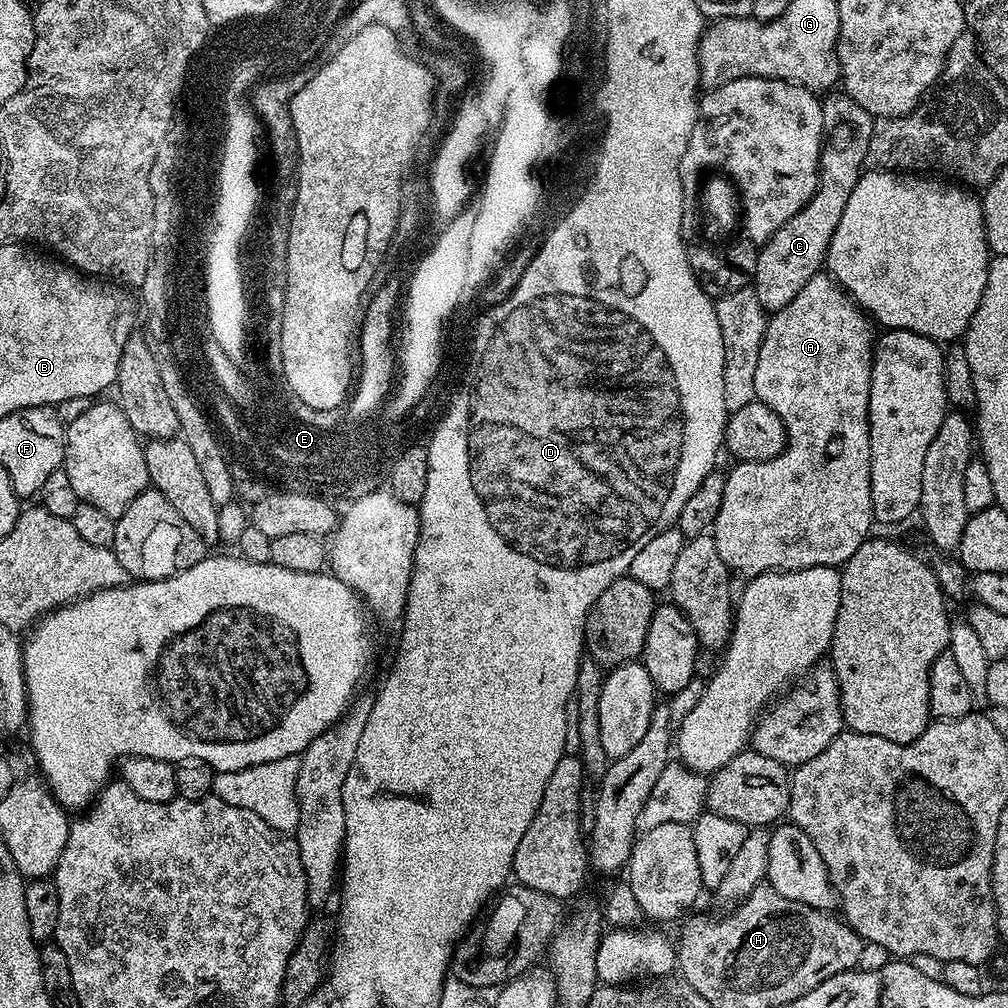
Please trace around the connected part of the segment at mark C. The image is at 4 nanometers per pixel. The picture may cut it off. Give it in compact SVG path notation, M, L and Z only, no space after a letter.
M836 94L825 95L822 100L824 141L820 147L820 177L816 192L810 198L810 202L806 202L806 206L802 206L802 210L798 210L798 214L794 214L794 218L790 218L790 222L786 222L786 226L782 226L782 230L771 236L758 251L754 287L758 294L758 302L762 302L764 311L769 314L782 310L782 306L794 302L794 294L798 294L798 290L802 290L802 286L806 286L806 282L810 282L810 278L814 278L817 272L825 267L830 238L834 238L834 230L838 230L842 210L846 210L846 202L850 202L850 194L854 194L854 186L866 168L874 118L869 112L862 110L862 106L854 102L854 98L846 94L832 95Z

